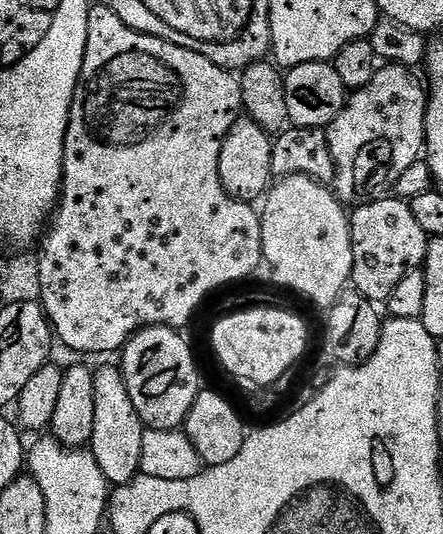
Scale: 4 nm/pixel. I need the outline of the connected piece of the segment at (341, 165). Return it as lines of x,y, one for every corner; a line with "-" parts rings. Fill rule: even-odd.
387,63
363,88
349,93
344,110
331,122
326,132
330,153
334,159
334,183
336,195
343,205
357,206
385,197
395,187
408,166
419,160
426,146
426,98
423,81
413,76
404,64

